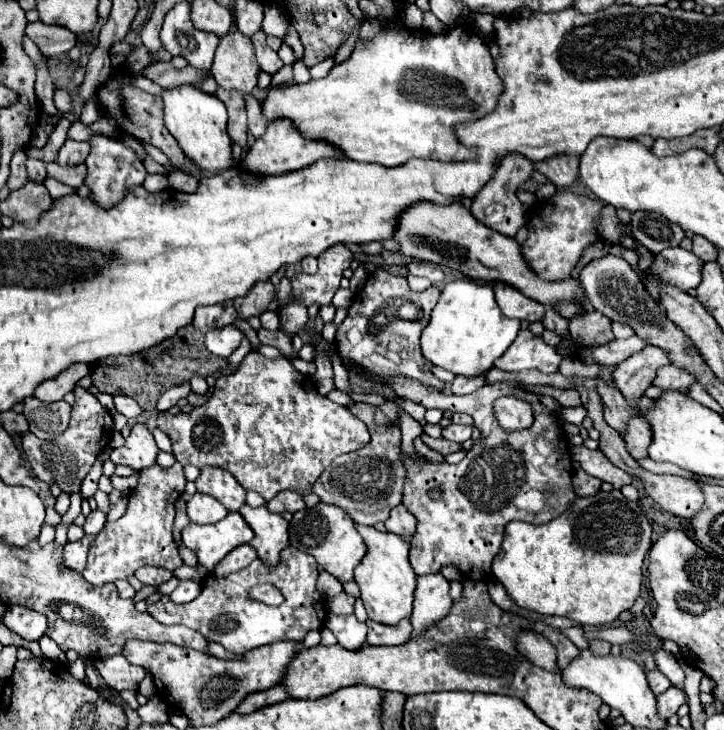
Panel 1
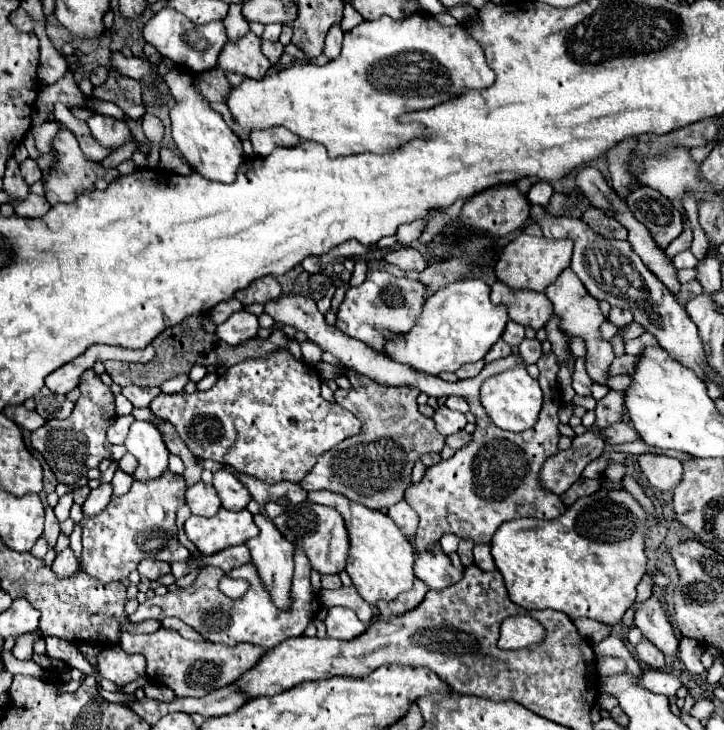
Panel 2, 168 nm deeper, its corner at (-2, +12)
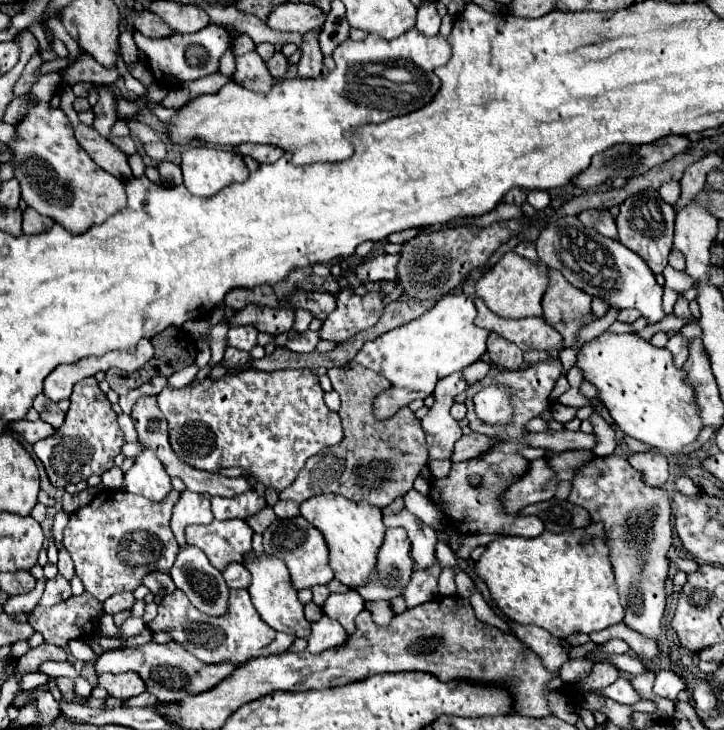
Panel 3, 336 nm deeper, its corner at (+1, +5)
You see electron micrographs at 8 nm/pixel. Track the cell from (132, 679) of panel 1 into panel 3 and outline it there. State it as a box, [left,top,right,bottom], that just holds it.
[98,671,146,699]

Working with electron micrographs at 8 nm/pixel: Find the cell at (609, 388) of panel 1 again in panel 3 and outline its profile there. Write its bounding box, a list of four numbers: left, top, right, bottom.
[542,271,592,347]

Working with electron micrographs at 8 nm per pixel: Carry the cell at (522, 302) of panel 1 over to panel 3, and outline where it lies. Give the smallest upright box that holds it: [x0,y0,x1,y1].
[474,299,562,351]

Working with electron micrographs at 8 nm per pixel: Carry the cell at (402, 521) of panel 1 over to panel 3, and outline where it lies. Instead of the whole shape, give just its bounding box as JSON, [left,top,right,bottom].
[354,529,414,601]

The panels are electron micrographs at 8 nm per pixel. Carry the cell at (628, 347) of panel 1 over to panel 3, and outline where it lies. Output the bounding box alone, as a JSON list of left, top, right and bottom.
[552,403,576,423]

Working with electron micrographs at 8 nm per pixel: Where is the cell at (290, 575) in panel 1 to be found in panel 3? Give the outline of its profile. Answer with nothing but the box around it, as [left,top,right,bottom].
[148,589,294,665]

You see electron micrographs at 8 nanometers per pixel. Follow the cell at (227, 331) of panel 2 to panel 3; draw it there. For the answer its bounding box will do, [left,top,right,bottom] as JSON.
[228,325,258,351]

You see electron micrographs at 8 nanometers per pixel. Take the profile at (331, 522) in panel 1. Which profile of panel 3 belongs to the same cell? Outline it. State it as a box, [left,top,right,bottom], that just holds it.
[264,517,334,589]

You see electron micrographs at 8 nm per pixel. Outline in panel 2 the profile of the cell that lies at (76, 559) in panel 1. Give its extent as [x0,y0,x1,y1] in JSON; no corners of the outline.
[53,548,79,576]

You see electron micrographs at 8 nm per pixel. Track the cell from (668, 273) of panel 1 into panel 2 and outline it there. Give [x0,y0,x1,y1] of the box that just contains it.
[673,250,697,270]

